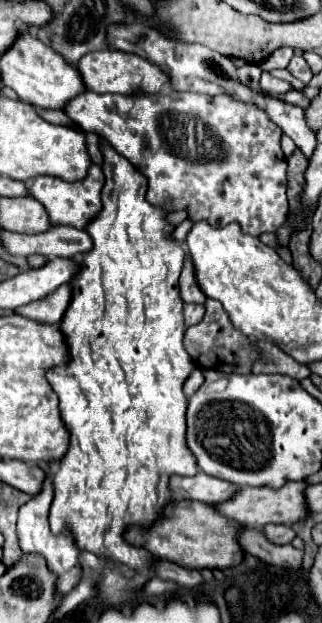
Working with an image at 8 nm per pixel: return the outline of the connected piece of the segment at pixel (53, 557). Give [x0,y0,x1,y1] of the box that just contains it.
[17,478,83,600]

